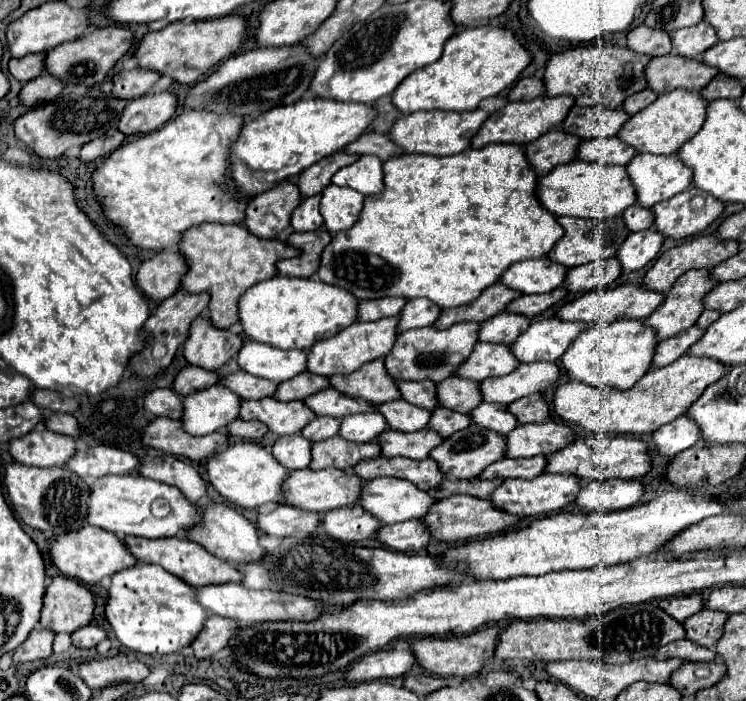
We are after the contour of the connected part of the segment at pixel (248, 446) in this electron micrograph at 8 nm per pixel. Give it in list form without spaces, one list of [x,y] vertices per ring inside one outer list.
[[[239,442],[233,446],[227,446],[219,452],[215,452],[213,458],[205,464],[209,484],[231,504],[241,508],[257,508],[267,502],[279,502],[281,500],[281,484],[287,478],[287,470],[255,442]]]

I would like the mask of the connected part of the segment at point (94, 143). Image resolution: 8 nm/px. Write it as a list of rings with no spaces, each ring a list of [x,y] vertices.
[[[109,130],[105,136],[97,138],[97,140],[91,140],[89,144],[83,144],[81,152],[79,152],[79,160],[81,162],[93,162],[95,158],[101,158],[101,156],[107,156],[111,154],[113,150],[117,150],[121,144],[123,144],[125,136],[119,132],[119,130]]]

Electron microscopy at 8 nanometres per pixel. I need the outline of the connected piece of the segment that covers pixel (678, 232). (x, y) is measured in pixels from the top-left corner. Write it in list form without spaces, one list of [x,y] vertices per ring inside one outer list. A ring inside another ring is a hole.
[[[689,188],[651,208],[655,218],[653,228],[661,232],[665,238],[673,238],[673,240],[689,238],[703,232],[723,212],[723,206],[725,204],[721,204],[721,200],[717,200],[715,196],[697,192],[697,188]],[[693,196],[703,196],[705,206],[691,208]]]

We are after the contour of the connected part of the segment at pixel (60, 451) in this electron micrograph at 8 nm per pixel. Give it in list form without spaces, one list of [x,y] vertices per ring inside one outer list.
[[[35,428],[21,438],[9,442],[9,454],[15,462],[27,466],[63,466],[75,452],[75,440],[65,434],[51,432],[47,428]]]

